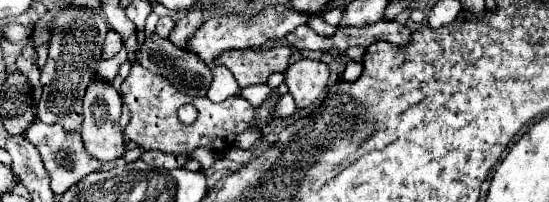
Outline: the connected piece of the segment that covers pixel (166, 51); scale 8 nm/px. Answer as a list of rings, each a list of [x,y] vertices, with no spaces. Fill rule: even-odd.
[[[152,35],[140,45],[138,63],[152,73],[164,75],[182,93],[192,97],[204,97],[214,79],[212,69],[204,61],[158,35]]]

